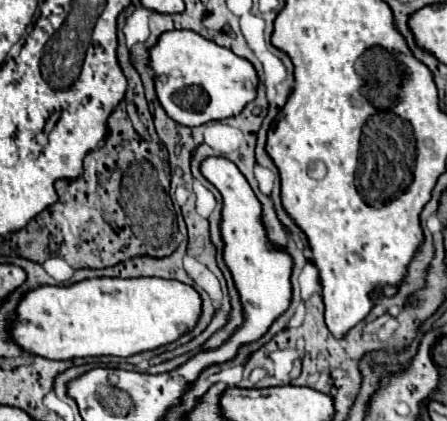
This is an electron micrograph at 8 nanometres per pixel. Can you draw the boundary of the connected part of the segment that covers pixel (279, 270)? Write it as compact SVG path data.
M207 157L201 163L201 173L215 189L219 189L219 193L223 197L221 223L219 223L221 239L225 245L223 261L233 275L245 321L221 347L201 351L195 357L191 357L187 363L181 365L181 391L185 391L185 387L195 381L195 377L199 375L201 369L205 369L213 363L229 361L231 357L235 357L239 345L259 339L269 329L269 325L289 307L289 301L291 301L289 277L291 277L293 261L283 249L273 249L267 243L265 229L261 225L261 205L259 205L255 193L251 191L247 179L243 177L243 173L237 169L237 165L233 161L229 161L225 157Z

